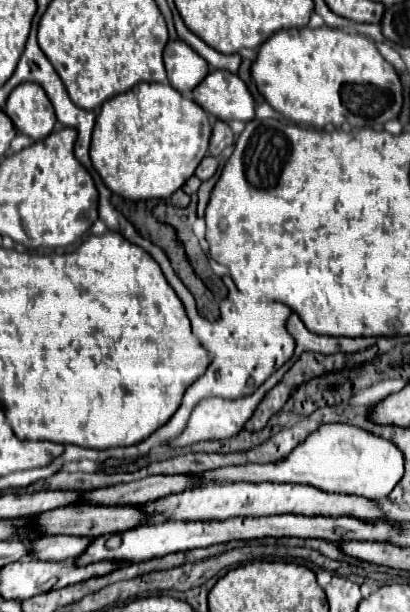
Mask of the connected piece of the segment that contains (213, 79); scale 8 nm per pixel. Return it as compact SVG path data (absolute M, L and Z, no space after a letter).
M225 69L211 71L193 91L193 99L221 121L255 119L255 99L243 79Z

